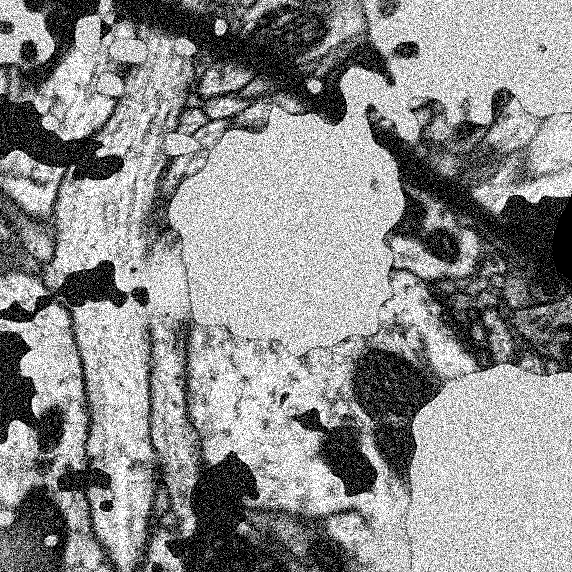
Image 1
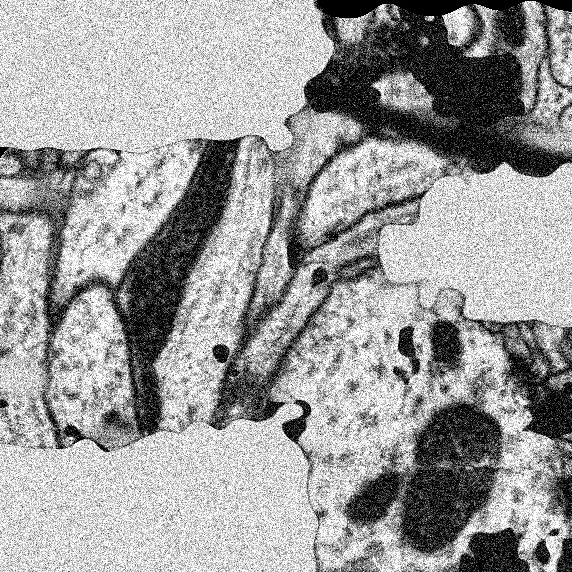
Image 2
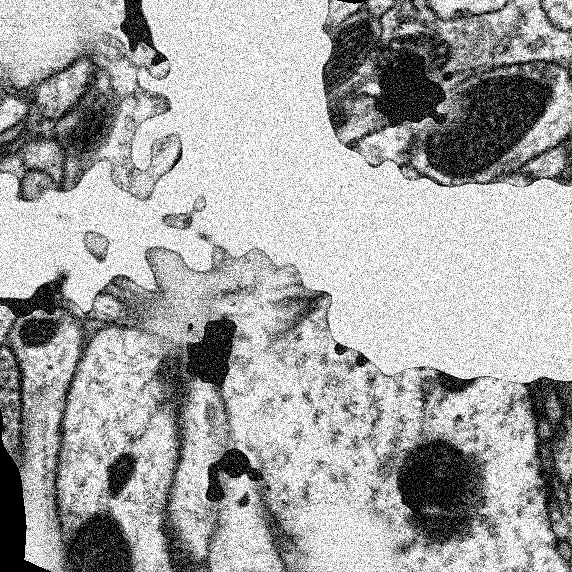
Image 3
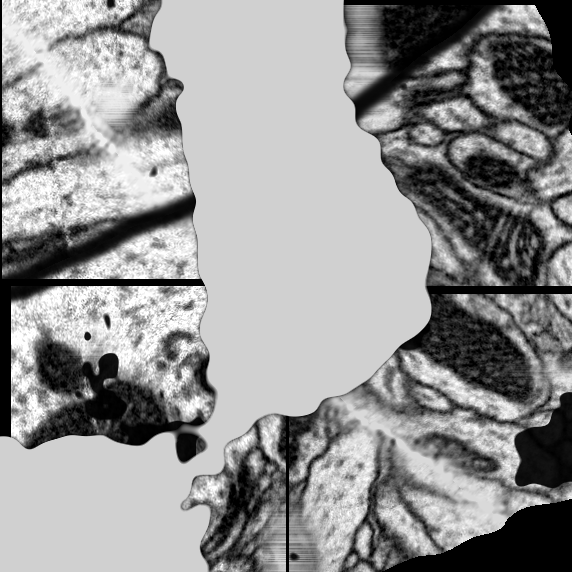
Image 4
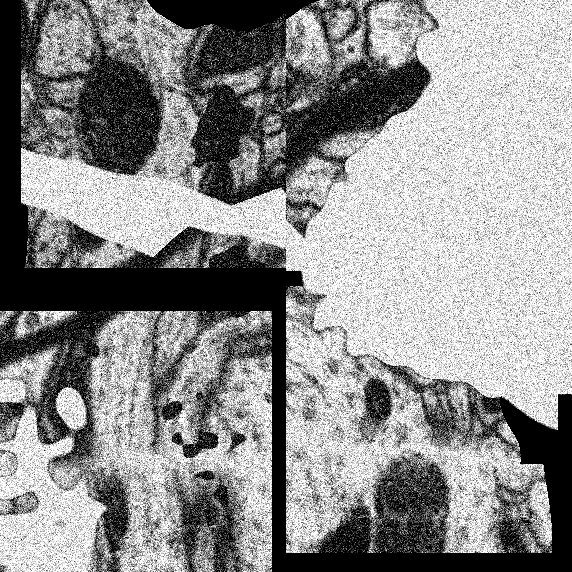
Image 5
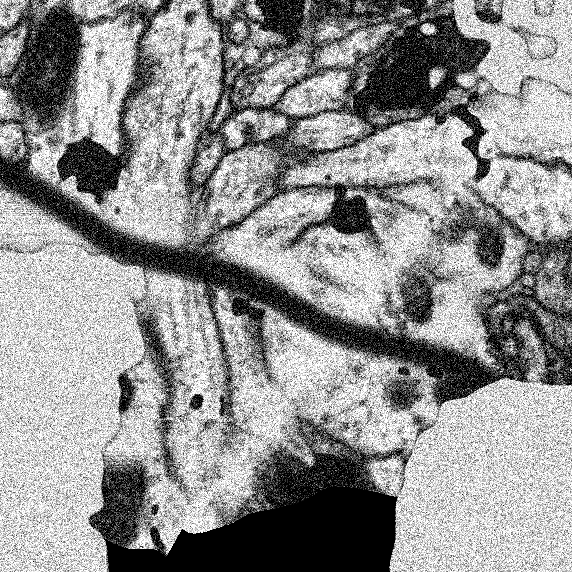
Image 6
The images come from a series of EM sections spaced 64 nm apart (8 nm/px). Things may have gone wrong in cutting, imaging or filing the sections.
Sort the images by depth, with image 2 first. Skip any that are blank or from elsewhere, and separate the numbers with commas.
2, 5, 4, 1, 6, 3

